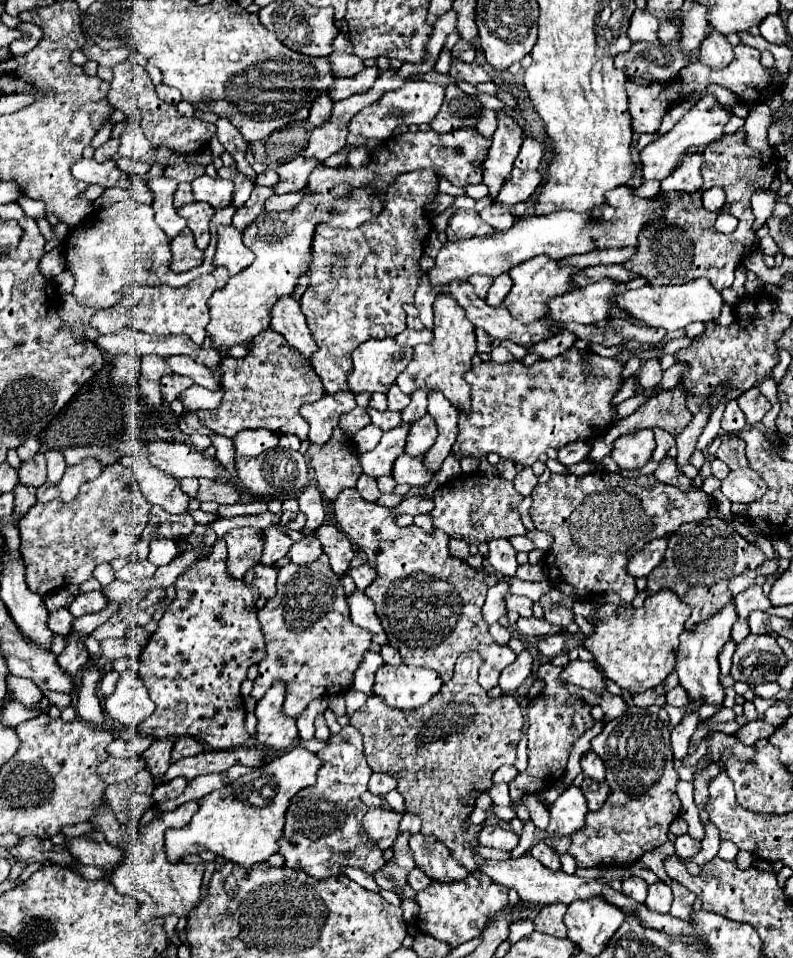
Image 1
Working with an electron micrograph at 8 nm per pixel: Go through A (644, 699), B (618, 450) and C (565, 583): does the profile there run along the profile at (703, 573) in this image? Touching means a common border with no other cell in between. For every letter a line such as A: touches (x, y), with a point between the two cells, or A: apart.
A: apart
B: apart
C: touches (687, 522)

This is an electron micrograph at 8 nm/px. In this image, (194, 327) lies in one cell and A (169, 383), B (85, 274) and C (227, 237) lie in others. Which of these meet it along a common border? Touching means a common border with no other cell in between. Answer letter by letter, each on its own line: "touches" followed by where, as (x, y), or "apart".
A: apart
B: touches (178, 286)
C: touches (224, 268)

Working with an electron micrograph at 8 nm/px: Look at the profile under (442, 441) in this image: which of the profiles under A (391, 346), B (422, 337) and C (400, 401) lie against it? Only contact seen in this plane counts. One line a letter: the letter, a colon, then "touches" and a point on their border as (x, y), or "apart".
A: apart
B: apart
C: apart

